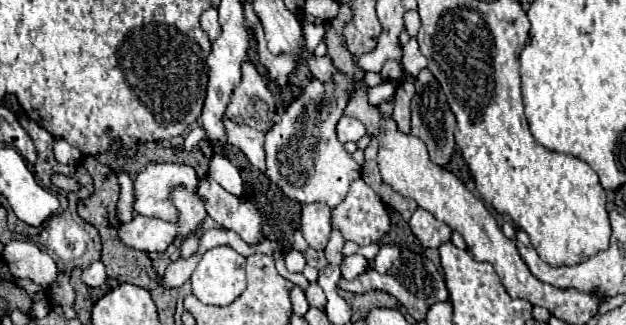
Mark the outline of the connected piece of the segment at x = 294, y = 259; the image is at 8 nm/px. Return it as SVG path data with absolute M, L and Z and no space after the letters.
M290 250L286 254L286 268L289 272L299 273L302 272L306 266L306 260L304 256L297 250Z

